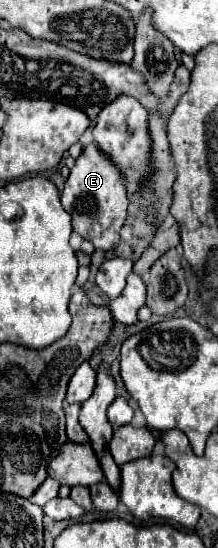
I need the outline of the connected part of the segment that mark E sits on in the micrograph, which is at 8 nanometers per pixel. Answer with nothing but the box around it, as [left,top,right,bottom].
[62,143,128,249]

